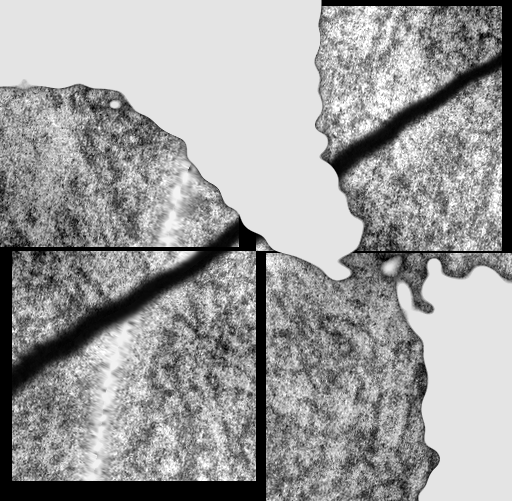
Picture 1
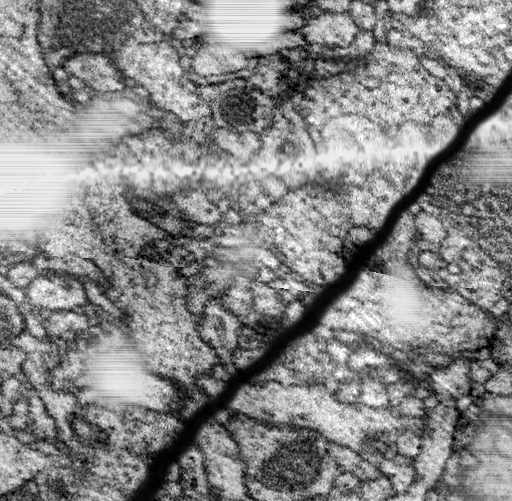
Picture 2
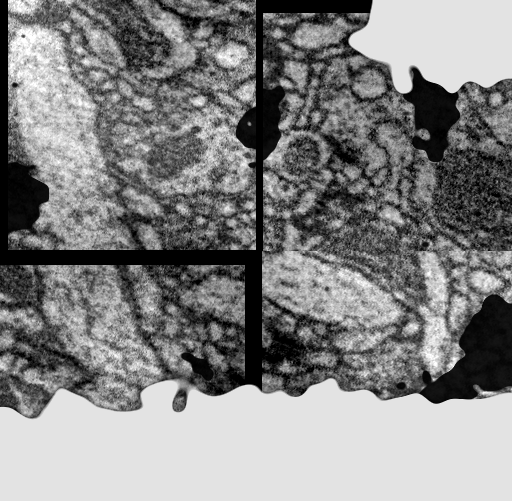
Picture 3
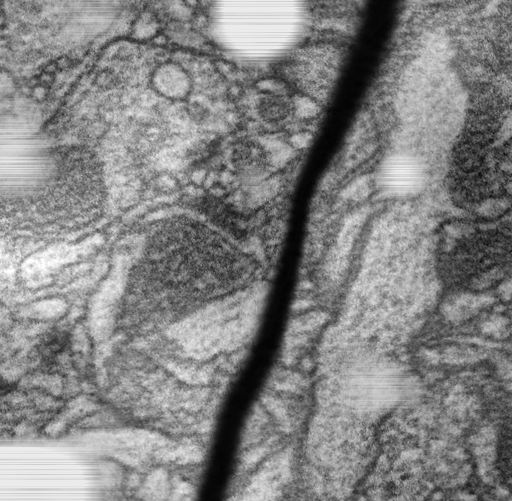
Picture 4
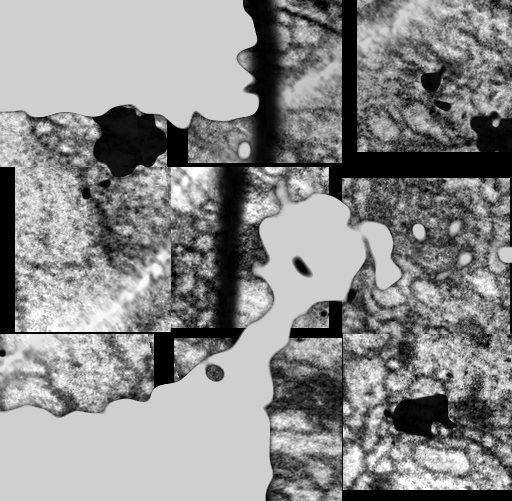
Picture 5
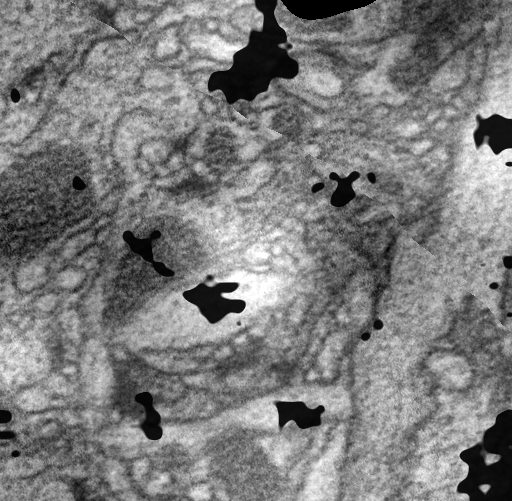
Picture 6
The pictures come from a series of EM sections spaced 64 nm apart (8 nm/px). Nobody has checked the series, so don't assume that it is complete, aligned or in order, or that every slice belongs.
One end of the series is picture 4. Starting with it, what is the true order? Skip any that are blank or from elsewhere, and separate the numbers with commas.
4, 3, 6, 5, 2, 1

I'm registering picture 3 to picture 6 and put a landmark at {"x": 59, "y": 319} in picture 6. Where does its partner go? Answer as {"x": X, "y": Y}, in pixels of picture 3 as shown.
{"x": 471, "y": 296}

